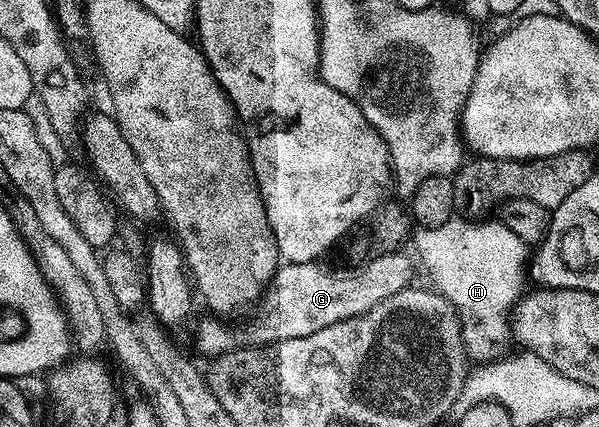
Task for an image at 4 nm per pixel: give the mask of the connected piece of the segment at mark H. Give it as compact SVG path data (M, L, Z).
M454 216L438 228L421 226L414 234L414 254L422 270L424 265L429 283L460 314L462 340L472 364L493 363L509 353L508 345L514 342L514 311L522 297L520 273L526 270L526 243L499 220L480 221L484 220Z

